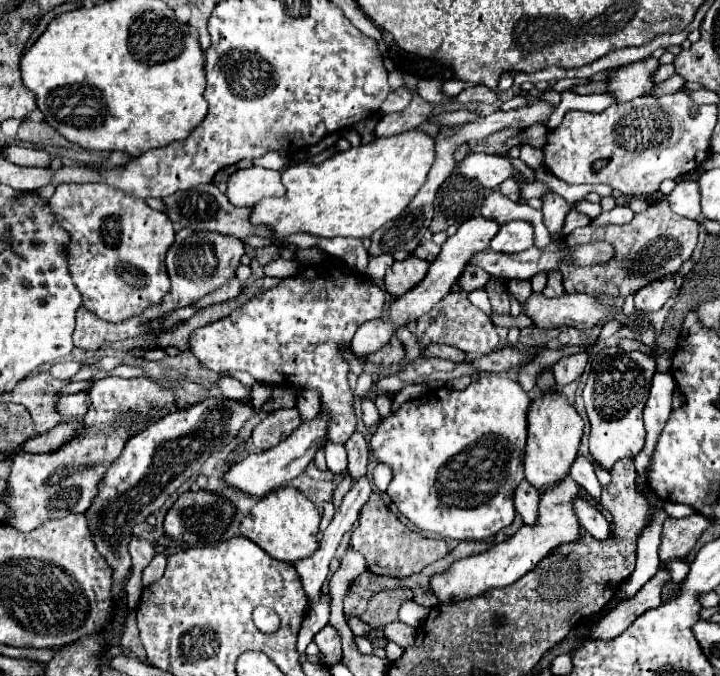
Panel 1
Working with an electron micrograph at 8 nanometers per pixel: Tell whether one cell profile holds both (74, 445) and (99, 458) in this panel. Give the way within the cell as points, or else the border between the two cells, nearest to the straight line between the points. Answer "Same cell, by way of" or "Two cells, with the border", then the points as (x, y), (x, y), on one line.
Same cell, by way of (84, 460)

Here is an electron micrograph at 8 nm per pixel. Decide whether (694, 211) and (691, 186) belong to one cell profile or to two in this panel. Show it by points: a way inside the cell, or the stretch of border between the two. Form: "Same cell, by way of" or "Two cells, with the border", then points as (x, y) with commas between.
Same cell, by way of (693, 199)

